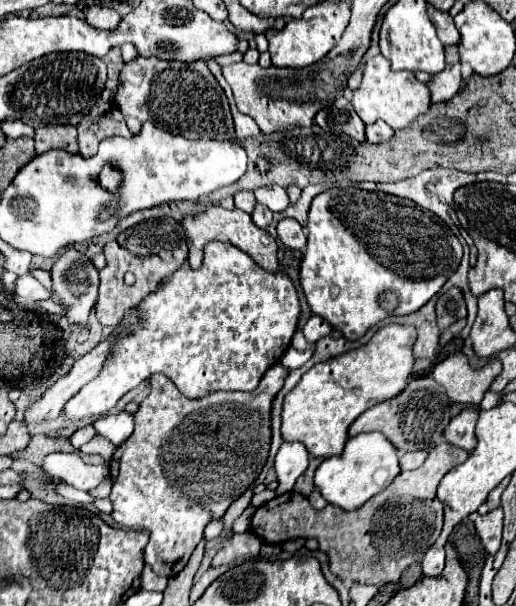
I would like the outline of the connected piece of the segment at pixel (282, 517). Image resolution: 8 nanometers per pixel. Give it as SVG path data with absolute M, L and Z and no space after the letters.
M441 441L429 451L429 457L421 467L399 473L381 495L375 495L365 507L349 513L333 505L315 511L309 505L309 499L295 491L277 495L257 509L251 519L251 531L267 543L285 543L299 537L317 539L321 551L329 557L329 569L341 579L377 587L399 581L401 573L411 563L421 561L425 551L437 541L443 527L443 503L437 499L437 485L447 471L467 457L469 453L465 449Z

